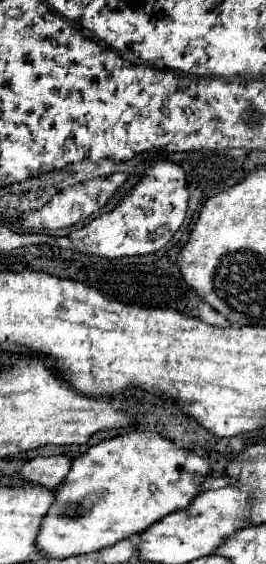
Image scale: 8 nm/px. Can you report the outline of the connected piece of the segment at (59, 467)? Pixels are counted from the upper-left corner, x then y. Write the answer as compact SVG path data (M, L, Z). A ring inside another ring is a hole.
M65 455L35 457L23 465L21 477L31 483L43 485L47 489L57 489L65 481L69 467L71 467L71 459Z

